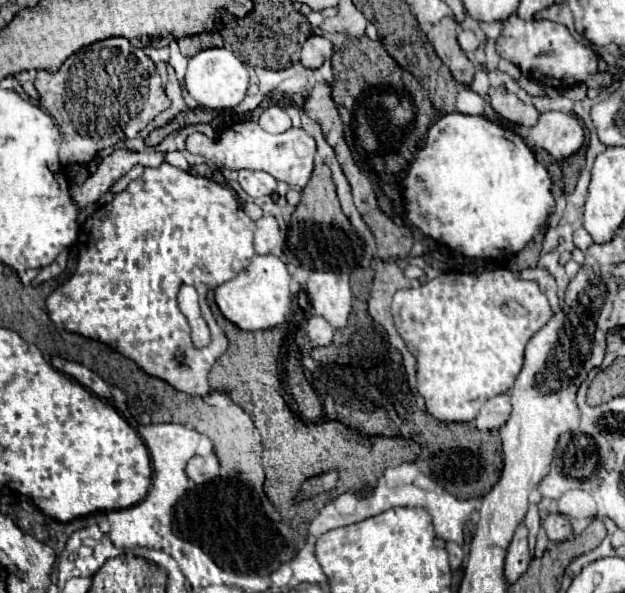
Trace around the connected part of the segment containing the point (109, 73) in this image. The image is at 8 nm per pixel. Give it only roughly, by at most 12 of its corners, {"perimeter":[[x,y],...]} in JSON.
{"perimeter":[[125,37],[37,71],[63,131],[89,163],[169,107],[155,63]]}

